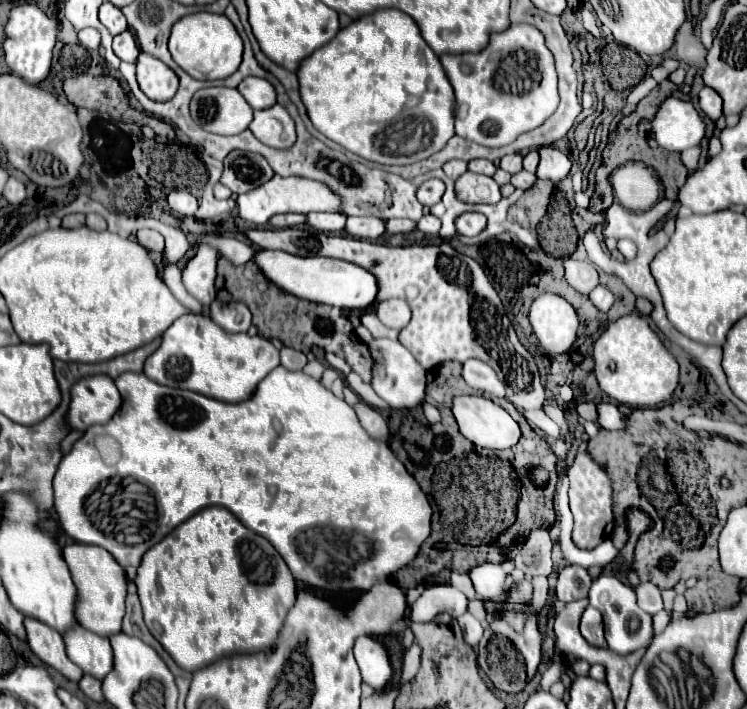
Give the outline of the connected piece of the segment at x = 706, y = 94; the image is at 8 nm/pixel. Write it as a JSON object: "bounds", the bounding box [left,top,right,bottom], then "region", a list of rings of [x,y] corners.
{"bounds":[698,87,722,121],"region":[[[704,87],[698,95],[698,105],[712,121],[718,121],[722,117],[722,101],[720,101],[720,95],[714,93],[714,89]]]}

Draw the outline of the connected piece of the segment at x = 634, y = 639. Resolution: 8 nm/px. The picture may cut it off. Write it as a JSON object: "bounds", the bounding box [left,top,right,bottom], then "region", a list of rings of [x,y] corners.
{"bounds":[588,575,654,655],"region":[[[600,575],[598,579],[592,581],[588,601],[592,607],[596,607],[602,613],[608,649],[612,649],[620,655],[628,655],[628,653],[632,653],[640,647],[648,647],[652,643],[652,637],[654,637],[652,635],[652,617],[636,605],[634,587],[622,583],[614,575]]]}

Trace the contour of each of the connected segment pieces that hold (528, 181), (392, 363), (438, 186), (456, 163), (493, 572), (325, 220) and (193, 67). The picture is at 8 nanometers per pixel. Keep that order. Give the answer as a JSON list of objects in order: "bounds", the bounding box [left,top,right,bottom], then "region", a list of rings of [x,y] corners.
[{"bounds":[512,169,536,189],"region":[[[522,169],[522,171],[518,171],[518,173],[512,175],[512,185],[516,189],[530,189],[534,185],[534,181],[536,181],[536,175],[526,173],[526,169]]]},{"bounds":[366,339,426,409],"region":[[[372,339],[366,343],[374,367],[372,367],[372,389],[392,407],[392,409],[412,409],[424,401],[424,389],[426,389],[426,371],[424,367],[414,359],[414,355],[400,345],[400,341],[392,339]]]},{"bounds":[416,179,444,207],"region":[[[428,179],[428,181],[424,181],[418,187],[418,191],[416,191],[418,201],[422,205],[428,205],[428,207],[434,205],[434,203],[438,203],[442,199],[442,195],[444,195],[444,183],[440,179]]]},{"bounds":[444,159,466,179],"region":[[[452,159],[444,165],[444,173],[450,177],[450,179],[458,179],[462,173],[466,171],[466,163],[460,161],[460,159]]]},{"bounds":[470,563,508,603],"region":[[[484,563],[470,571],[470,579],[482,601],[496,601],[496,603],[502,601],[506,597],[504,593],[506,577],[508,575],[502,571],[502,567],[494,563]]]},{"bounds":[306,213,346,233],"region":[[[308,213],[306,225],[310,225],[316,231],[324,233],[336,233],[342,231],[346,225],[346,217],[340,213]]]},{"bounds":[168,11,242,81],"region":[[[200,11],[180,17],[170,31],[168,49],[172,59],[200,81],[216,81],[232,75],[242,61],[242,39],[228,17]]]}]

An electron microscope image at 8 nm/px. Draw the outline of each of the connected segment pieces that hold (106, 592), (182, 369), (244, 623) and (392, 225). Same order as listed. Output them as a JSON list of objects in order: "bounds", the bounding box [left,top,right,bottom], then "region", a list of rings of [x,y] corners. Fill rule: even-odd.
[{"bounds":[64,543,128,637],"region":[[[86,543],[66,545],[64,559],[70,567],[76,585],[76,621],[84,629],[90,629],[92,633],[98,633],[102,637],[120,633],[122,617],[126,613],[124,601],[128,595],[128,579],[124,567],[120,567],[118,561],[112,557],[112,553],[108,553],[106,549]]]},{"bounds":[144,315,280,403],"region":[[[184,315],[162,333],[162,343],[146,359],[144,373],[160,385],[196,391],[226,403],[240,403],[250,399],[262,377],[278,365],[280,351],[268,339],[228,333],[206,315]]]},{"bounds":[136,507,296,671],"region":[[[206,507],[198,511],[150,547],[138,567],[136,587],[150,633],[186,671],[208,667],[226,655],[272,649],[280,625],[296,601],[296,581],[282,555],[260,535],[256,547],[256,533],[244,527],[226,507]],[[262,569],[272,569],[272,573],[264,577]]]},{"bounds":[386,219,416,233],"region":[[[388,219],[386,221],[386,233],[408,233],[414,229],[416,229],[416,223],[408,219]]]}]

